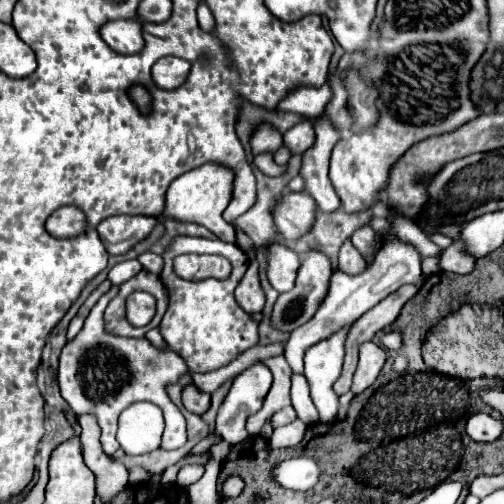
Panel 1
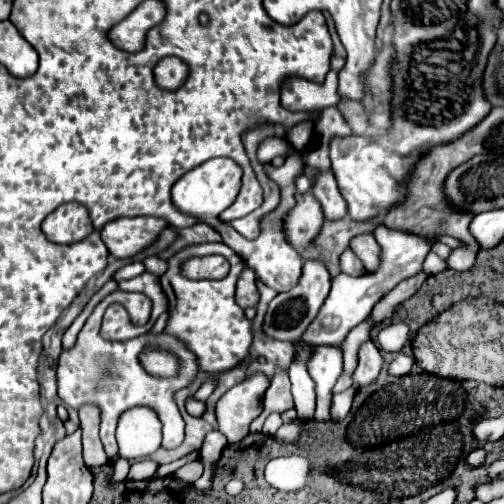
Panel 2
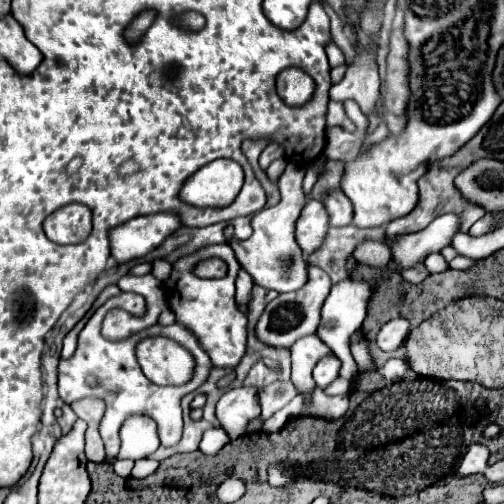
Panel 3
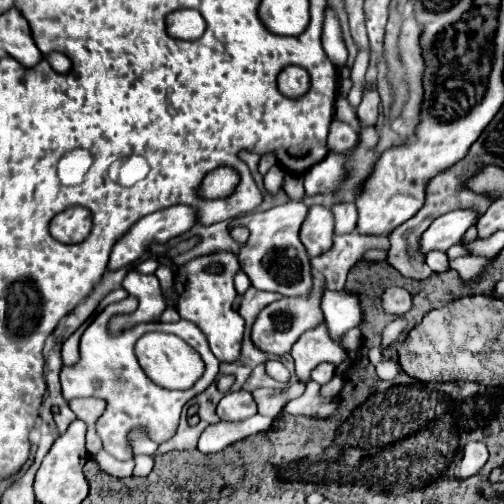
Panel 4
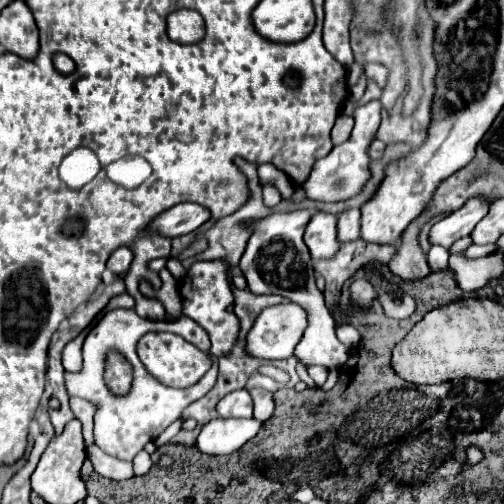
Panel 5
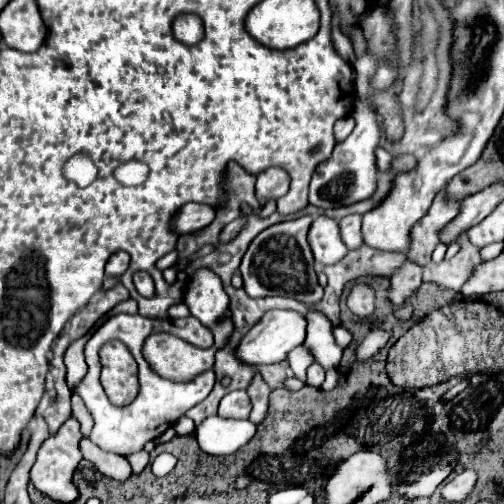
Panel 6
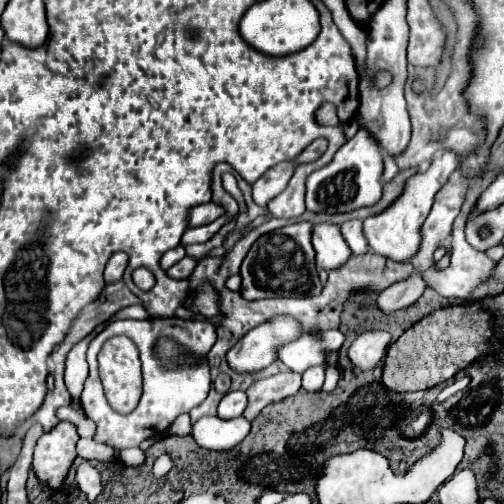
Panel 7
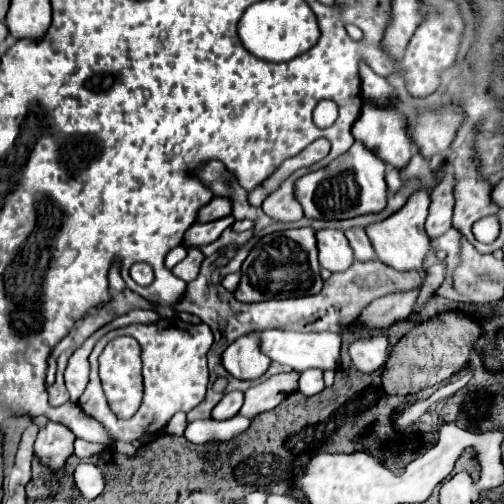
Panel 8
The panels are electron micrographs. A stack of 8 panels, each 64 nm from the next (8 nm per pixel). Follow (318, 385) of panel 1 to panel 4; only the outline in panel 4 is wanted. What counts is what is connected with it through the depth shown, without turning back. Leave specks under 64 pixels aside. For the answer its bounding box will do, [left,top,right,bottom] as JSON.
[312,362,336,384]

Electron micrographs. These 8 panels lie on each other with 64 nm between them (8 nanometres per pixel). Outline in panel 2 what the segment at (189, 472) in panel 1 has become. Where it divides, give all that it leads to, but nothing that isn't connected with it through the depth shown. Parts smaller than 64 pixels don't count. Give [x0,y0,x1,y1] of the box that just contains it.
[174,462,203,485]

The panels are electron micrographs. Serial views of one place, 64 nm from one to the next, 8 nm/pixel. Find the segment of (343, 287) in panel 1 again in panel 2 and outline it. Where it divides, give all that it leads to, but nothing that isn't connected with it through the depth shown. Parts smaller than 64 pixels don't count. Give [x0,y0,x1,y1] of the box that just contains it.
[292,222,430,360]

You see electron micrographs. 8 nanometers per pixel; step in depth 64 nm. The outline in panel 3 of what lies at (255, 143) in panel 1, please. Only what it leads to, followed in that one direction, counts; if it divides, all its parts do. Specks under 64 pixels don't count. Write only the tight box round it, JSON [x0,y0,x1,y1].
[260,142,284,170]

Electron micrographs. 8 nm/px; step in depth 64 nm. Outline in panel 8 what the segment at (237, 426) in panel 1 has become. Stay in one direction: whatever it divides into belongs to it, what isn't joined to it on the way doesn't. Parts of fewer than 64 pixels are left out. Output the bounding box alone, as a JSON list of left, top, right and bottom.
[212,392,244,420]

